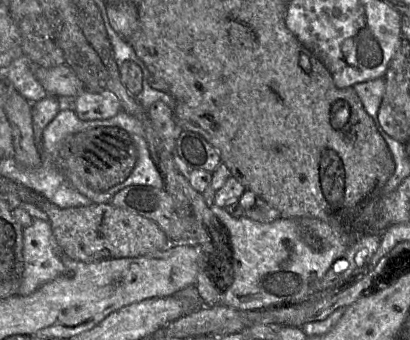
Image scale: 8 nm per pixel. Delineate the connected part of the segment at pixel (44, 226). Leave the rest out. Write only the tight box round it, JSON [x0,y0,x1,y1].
[18,219,65,295]

